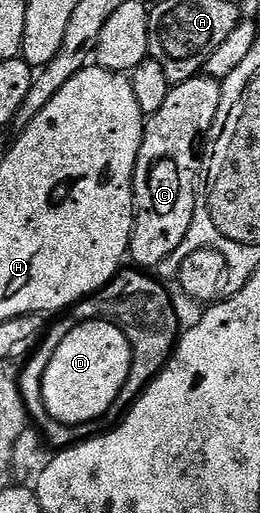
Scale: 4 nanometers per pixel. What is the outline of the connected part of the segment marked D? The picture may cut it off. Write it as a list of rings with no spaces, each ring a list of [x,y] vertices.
[[[98,317],[82,322],[76,322],[69,337],[65,337],[65,341],[61,341],[61,345],[57,346],[49,367],[45,369],[43,379],[45,409],[57,422],[73,427],[90,425],[94,419],[102,420],[106,416],[107,411],[117,401],[117,395],[121,393],[126,378],[129,377],[132,356],[130,343],[117,325]]]

